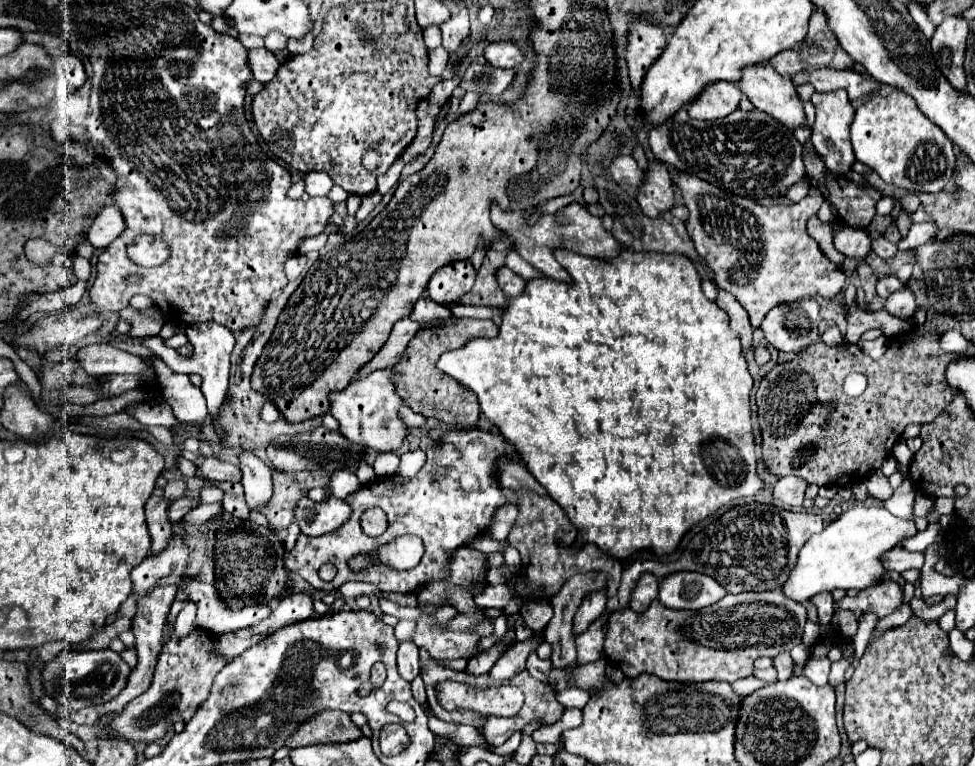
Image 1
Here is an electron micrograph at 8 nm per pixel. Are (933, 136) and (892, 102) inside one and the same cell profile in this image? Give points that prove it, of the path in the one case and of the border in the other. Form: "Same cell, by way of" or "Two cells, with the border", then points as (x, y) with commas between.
Same cell, by way of (906, 124)

